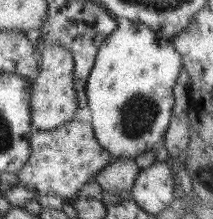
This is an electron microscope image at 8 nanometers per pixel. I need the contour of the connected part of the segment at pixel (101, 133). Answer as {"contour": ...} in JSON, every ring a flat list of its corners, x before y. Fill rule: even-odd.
{"contour":[[123,19,100,45,85,91,94,134,113,159,134,160,166,136,175,103,173,87,184,68,172,40,160,37,144,23]]}

